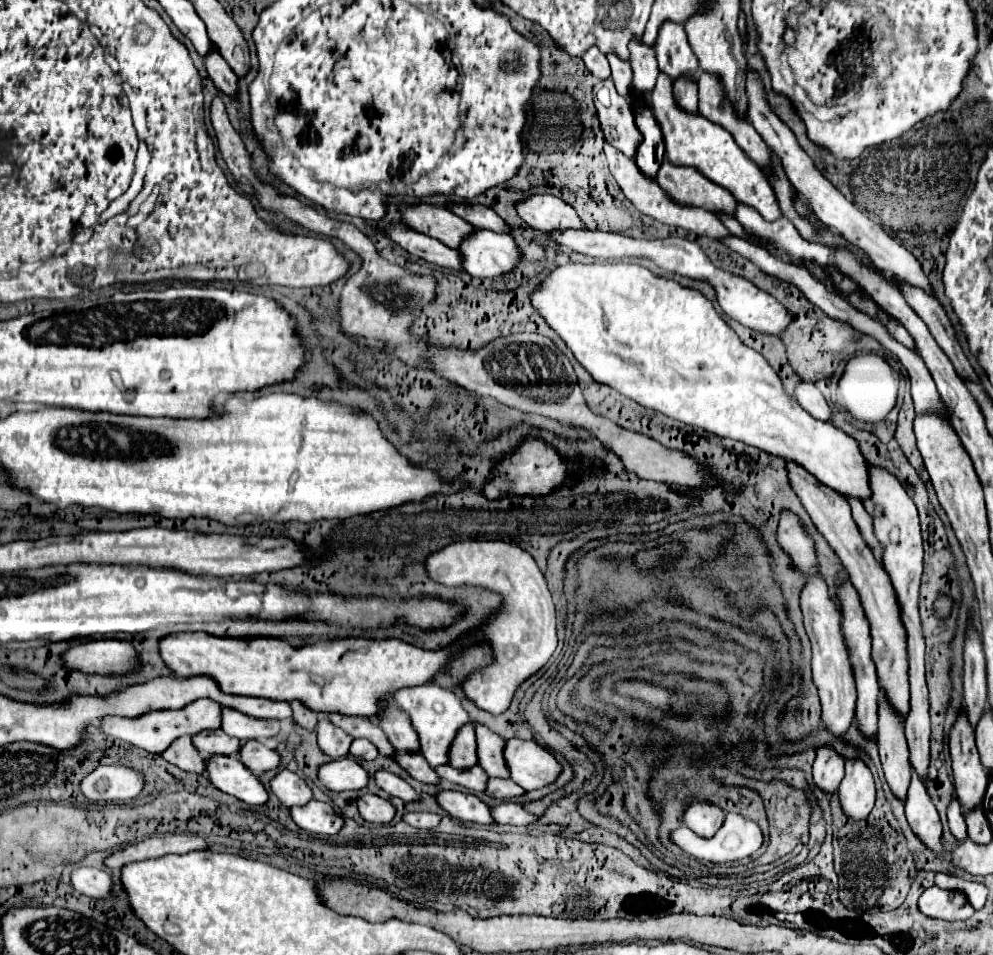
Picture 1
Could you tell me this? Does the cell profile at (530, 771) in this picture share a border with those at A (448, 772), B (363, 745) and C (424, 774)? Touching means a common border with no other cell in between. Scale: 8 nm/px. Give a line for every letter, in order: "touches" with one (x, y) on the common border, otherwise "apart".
A: apart
B: apart
C: apart

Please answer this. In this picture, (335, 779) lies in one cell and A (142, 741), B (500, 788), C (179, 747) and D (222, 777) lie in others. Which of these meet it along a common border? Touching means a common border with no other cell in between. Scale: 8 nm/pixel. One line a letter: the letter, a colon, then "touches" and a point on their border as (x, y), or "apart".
A: apart
B: apart
C: apart
D: apart

